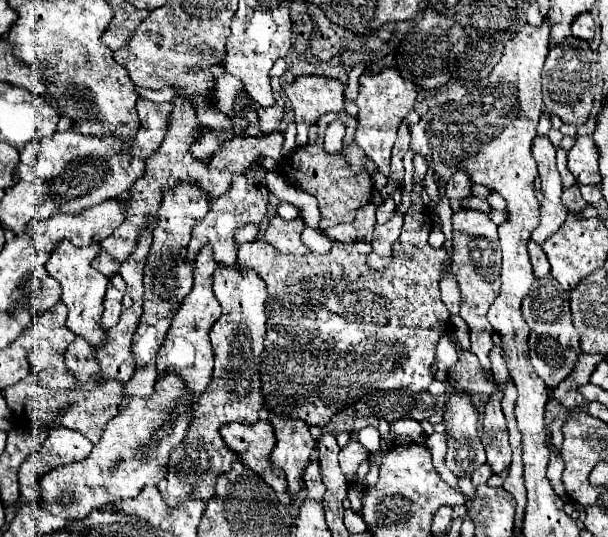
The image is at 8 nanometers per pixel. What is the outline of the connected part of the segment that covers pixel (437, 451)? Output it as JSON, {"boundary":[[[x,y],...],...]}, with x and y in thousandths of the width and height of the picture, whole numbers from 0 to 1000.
{"boundary":[[[714,804],[711,812],[704,812],[701,831],[711,838],[711,860],[714,860],[714,872],[724,879],[724,886],[727,886],[737,901],[750,905],[750,912],[753,912],[750,886],[747,886],[743,875],[737,875],[737,868],[730,864],[730,853],[734,853],[734,812]]]}

